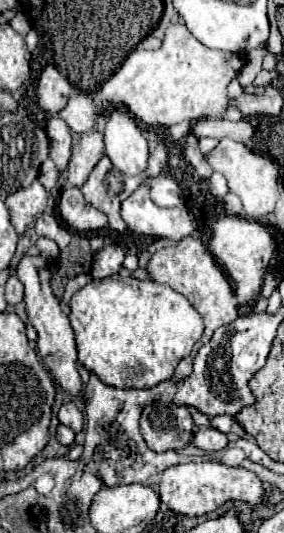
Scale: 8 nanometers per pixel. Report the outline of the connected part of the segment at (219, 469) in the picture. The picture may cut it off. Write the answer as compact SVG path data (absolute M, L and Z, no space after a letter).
M201 461L201 463L183 463L177 467L169 467L161 473L159 497L169 505L175 513L183 513L189 517L199 517L209 511L215 511L225 501L249 501L253 505L261 503L263 487L255 473L243 467L229 467L217 461Z

